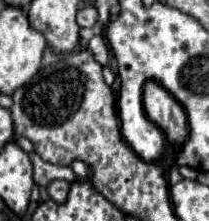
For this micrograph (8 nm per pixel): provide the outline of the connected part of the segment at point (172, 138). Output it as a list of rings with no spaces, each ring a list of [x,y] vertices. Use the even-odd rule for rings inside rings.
[[[147,81],[143,87],[143,106],[149,119],[173,145],[181,145],[187,137],[187,119],[183,107],[157,81]]]

